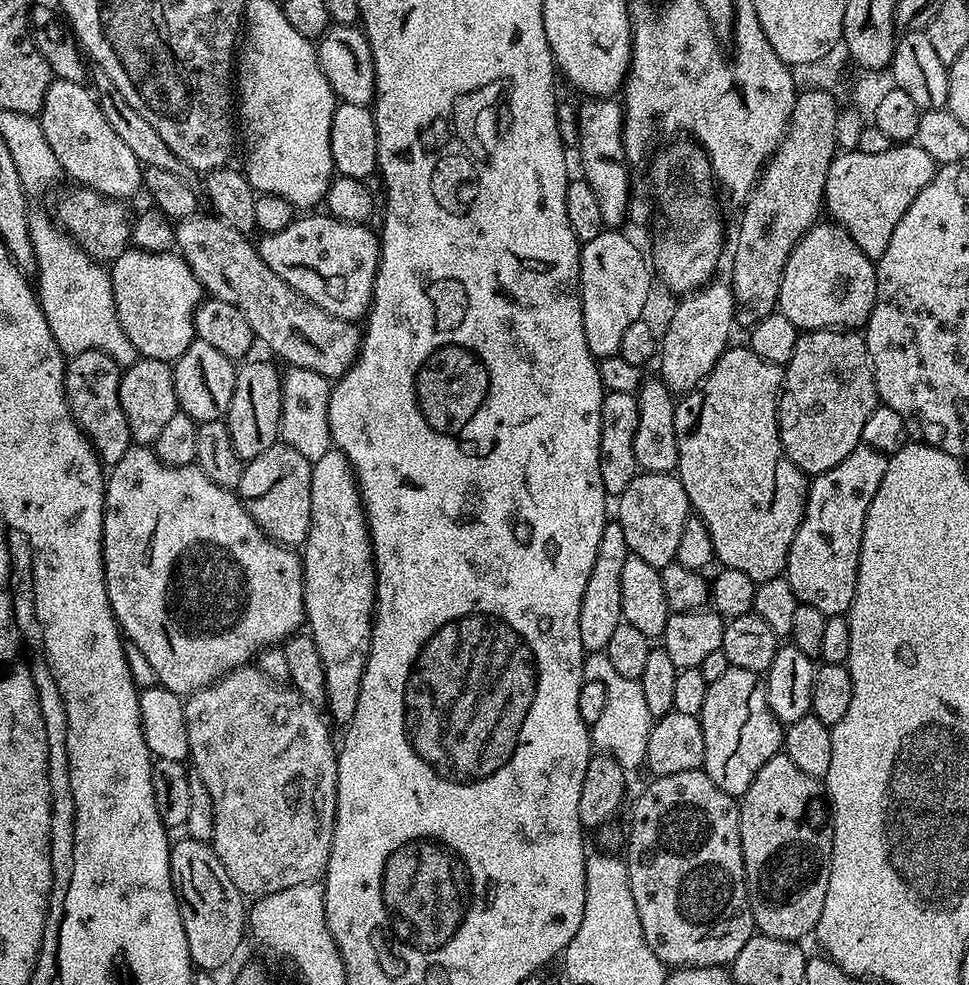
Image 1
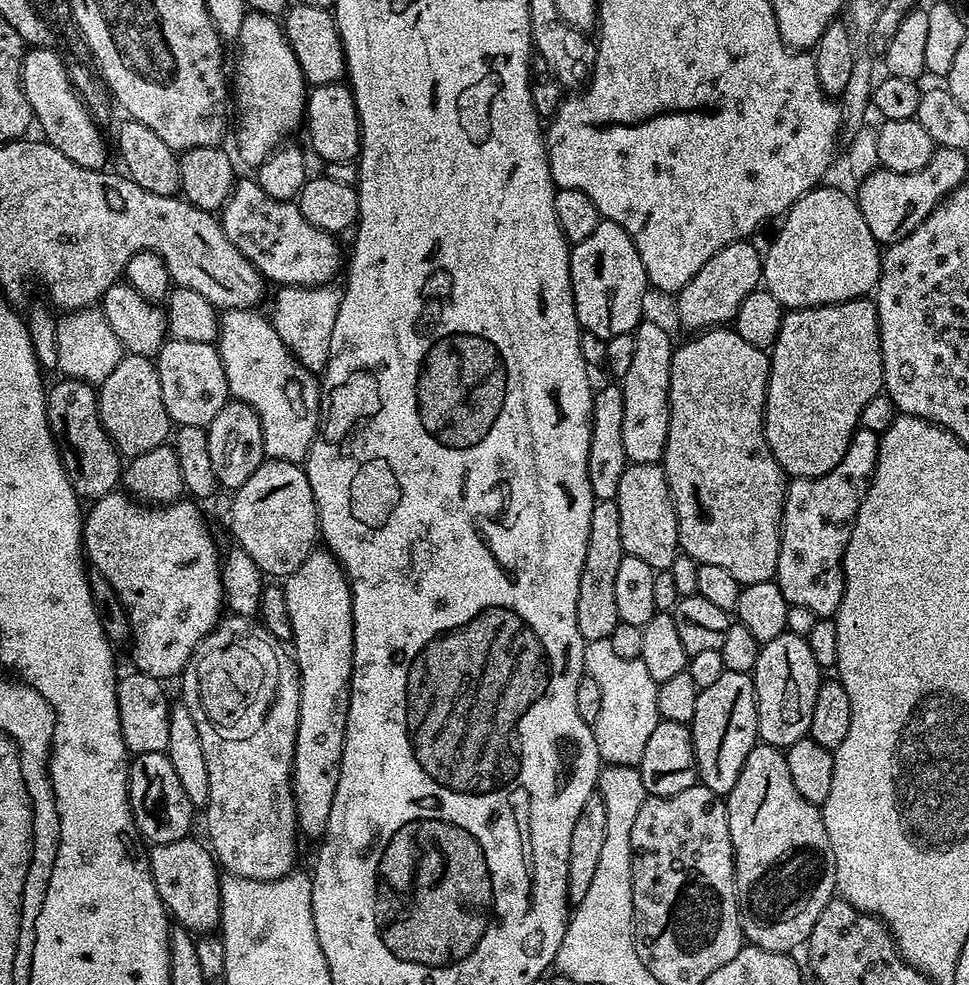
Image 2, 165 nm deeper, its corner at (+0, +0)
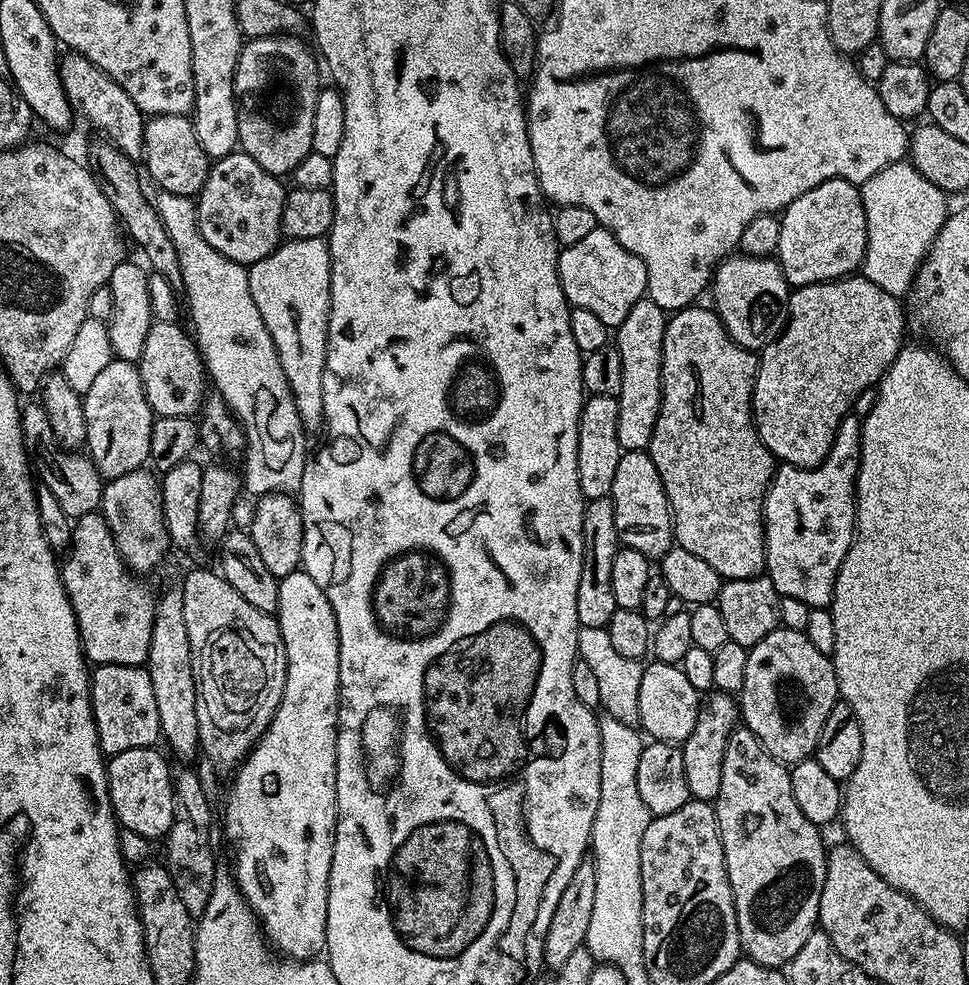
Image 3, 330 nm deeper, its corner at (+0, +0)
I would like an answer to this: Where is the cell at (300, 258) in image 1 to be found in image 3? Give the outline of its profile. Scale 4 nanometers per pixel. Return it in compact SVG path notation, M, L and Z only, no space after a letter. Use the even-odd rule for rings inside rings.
M235 150L217 159L209 167L208 177L202 186L198 203L196 204L196 226L199 228L202 238L218 254L230 258L234 262L249 266L270 255L282 243L280 223L282 222L282 210L286 188L283 188L281 177L271 176L250 154L242 150Z

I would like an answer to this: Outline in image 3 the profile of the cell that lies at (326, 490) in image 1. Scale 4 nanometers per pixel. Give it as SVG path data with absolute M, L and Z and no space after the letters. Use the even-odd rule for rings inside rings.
M297 570L279 577L278 606L275 617L280 626L280 637L286 650L288 669L286 670L286 686L282 694L282 702L255 748L248 753L243 764L239 767L240 776L236 782L236 789L228 796L228 813L224 816L224 832L232 843L232 852L236 855L236 872L234 879L241 896L247 900L252 911L256 913L262 932L270 941L271 947L277 953L293 960L306 960L317 955L316 952L325 947L326 914L328 913L328 879L330 878L330 862L332 861L332 847L336 833L336 727L340 721L340 671L338 670L338 626L334 618L334 610L330 600L326 598L324 588L310 578L302 570Z

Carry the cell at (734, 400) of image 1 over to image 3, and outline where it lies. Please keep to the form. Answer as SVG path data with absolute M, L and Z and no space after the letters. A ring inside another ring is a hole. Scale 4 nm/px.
M700 307L682 308L667 317L662 342L660 413L646 451L662 478L668 505L672 507L675 543L714 566L724 580L750 578L765 571L764 499L778 461L762 443L752 422L757 353L734 342L711 307Z

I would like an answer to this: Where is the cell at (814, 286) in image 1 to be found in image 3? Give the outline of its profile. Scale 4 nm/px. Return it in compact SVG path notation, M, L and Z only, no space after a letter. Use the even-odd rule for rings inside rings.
M827 180L814 190L806 190L788 203L780 216L780 233L774 256L785 280L792 288L807 284L824 284L827 280L842 280L851 276L864 263L864 247L868 241L864 204L860 201L860 188L850 180Z

